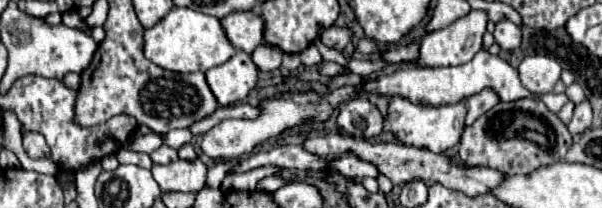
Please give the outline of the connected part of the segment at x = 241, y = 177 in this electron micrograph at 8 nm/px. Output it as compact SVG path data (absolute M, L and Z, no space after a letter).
M261 166L261 168L255 168L255 170L249 170L249 172L243 172L243 174L229 174L223 182L221 182L221 190L227 192L227 190L255 190L257 182L267 178L267 176L275 176L277 172L281 172L281 168L277 166Z

